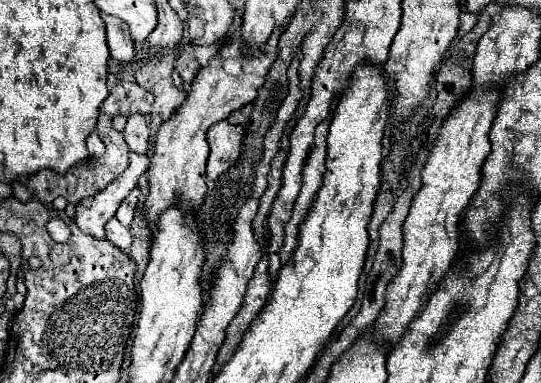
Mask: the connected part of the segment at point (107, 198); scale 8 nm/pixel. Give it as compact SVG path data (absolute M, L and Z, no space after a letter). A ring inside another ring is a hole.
M131 153L131 167L117 181L113 181L107 189L77 205L75 213L77 227L91 237L105 239L105 229L103 229L105 223L115 215L125 195L137 187L137 179L149 169L149 163L151 163L149 153L145 155Z

